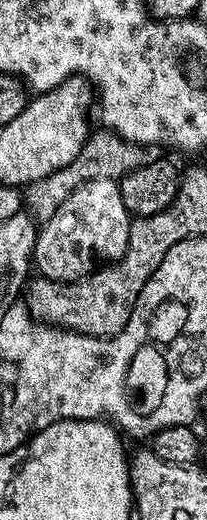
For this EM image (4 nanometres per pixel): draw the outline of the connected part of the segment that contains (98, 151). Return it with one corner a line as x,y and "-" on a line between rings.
106,129
94,130
79,155
59,171
36,180
35,183
26,186
23,199
30,214
41,223
49,221
60,207
75,190
83,183
93,182
95,179
111,179
119,181
133,170
147,164
151,164
163,157
162,150
157,147
138,147
132,142
123,140
117,133

